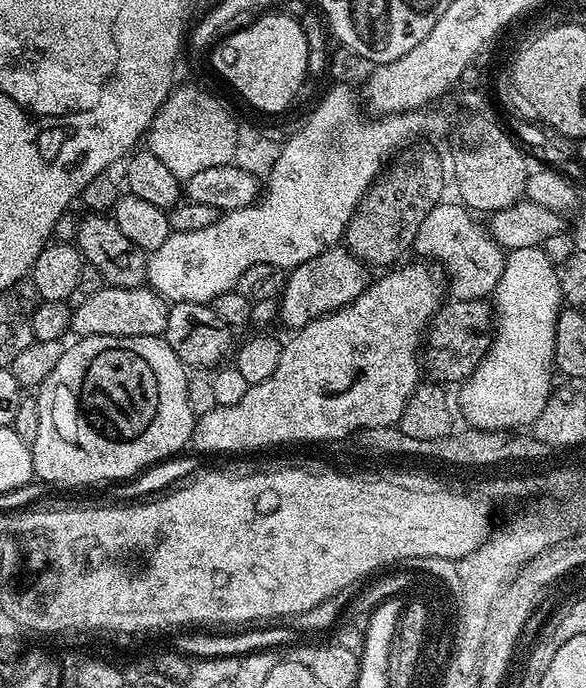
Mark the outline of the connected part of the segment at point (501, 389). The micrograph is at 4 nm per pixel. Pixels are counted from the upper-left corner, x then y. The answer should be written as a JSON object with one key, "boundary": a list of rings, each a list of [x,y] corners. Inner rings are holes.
{"boundary":[[[543,247],[538,248],[513,248],[507,253],[504,269],[502,270],[502,278],[496,286],[494,293],[494,331],[492,333],[492,344],[488,348],[487,354],[482,358],[482,362],[474,370],[474,374],[470,374],[470,378],[459,385],[460,404],[458,400],[458,412],[464,415],[464,424],[470,428],[481,428],[483,431],[498,431],[500,429],[524,430],[527,429],[538,418],[538,414],[542,414],[542,406],[546,406],[546,398],[554,391],[554,383],[552,384],[552,372],[554,376],[554,326],[558,322],[558,314],[562,307],[562,297],[560,295],[560,273],[557,265],[550,262],[550,258],[546,258]]]}

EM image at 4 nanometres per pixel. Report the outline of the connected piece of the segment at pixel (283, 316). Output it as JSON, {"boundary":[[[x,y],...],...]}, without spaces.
{"boundary":[[[343,246],[327,248],[322,254],[310,258],[310,262],[302,262],[287,273],[284,289],[280,291],[279,323],[284,323],[288,330],[304,328],[334,310],[345,308],[368,287],[368,272],[360,259]]]}

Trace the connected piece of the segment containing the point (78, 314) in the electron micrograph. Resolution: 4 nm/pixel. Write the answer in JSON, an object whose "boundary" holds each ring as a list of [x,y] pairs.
{"boundary":[[[105,286],[94,294],[83,297],[80,305],[72,308],[73,333],[85,336],[159,336],[166,330],[169,301],[147,286],[139,288],[113,288]]]}

